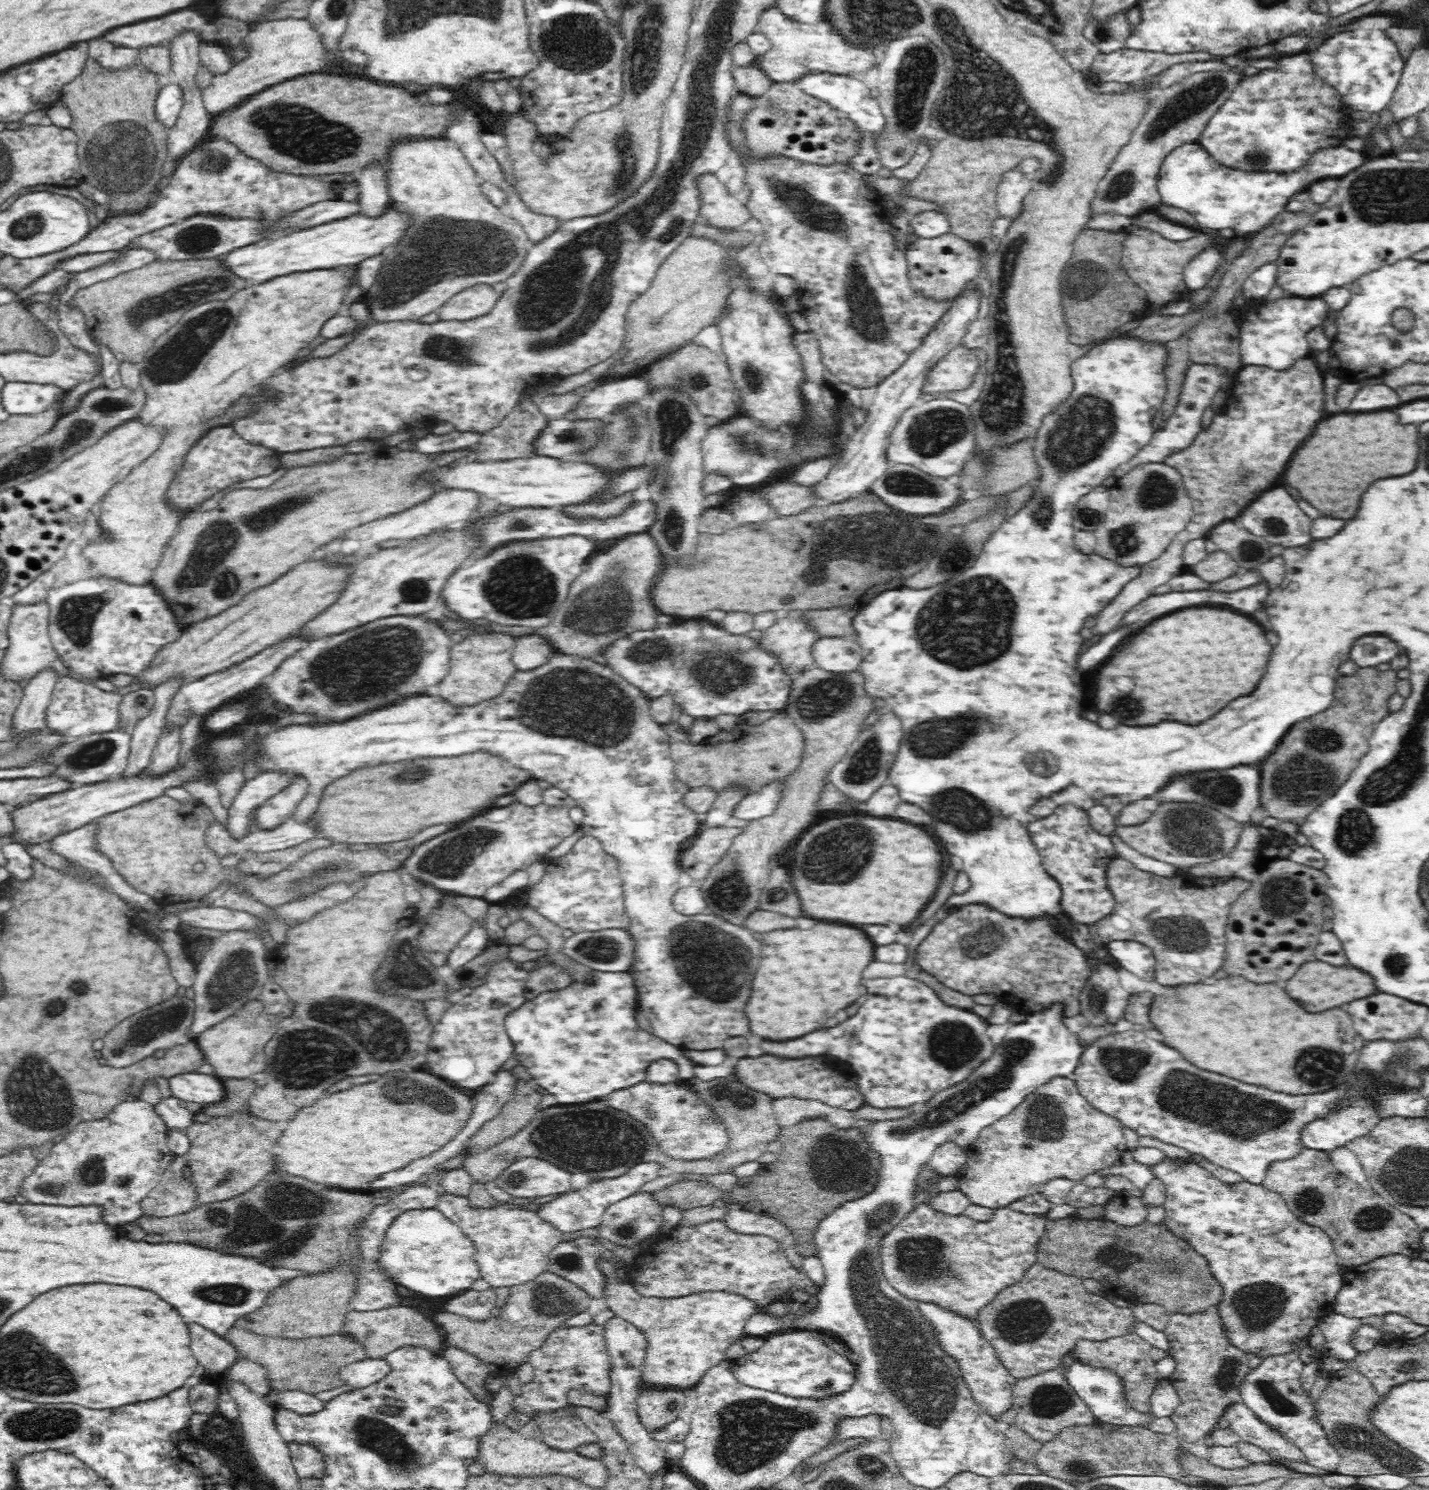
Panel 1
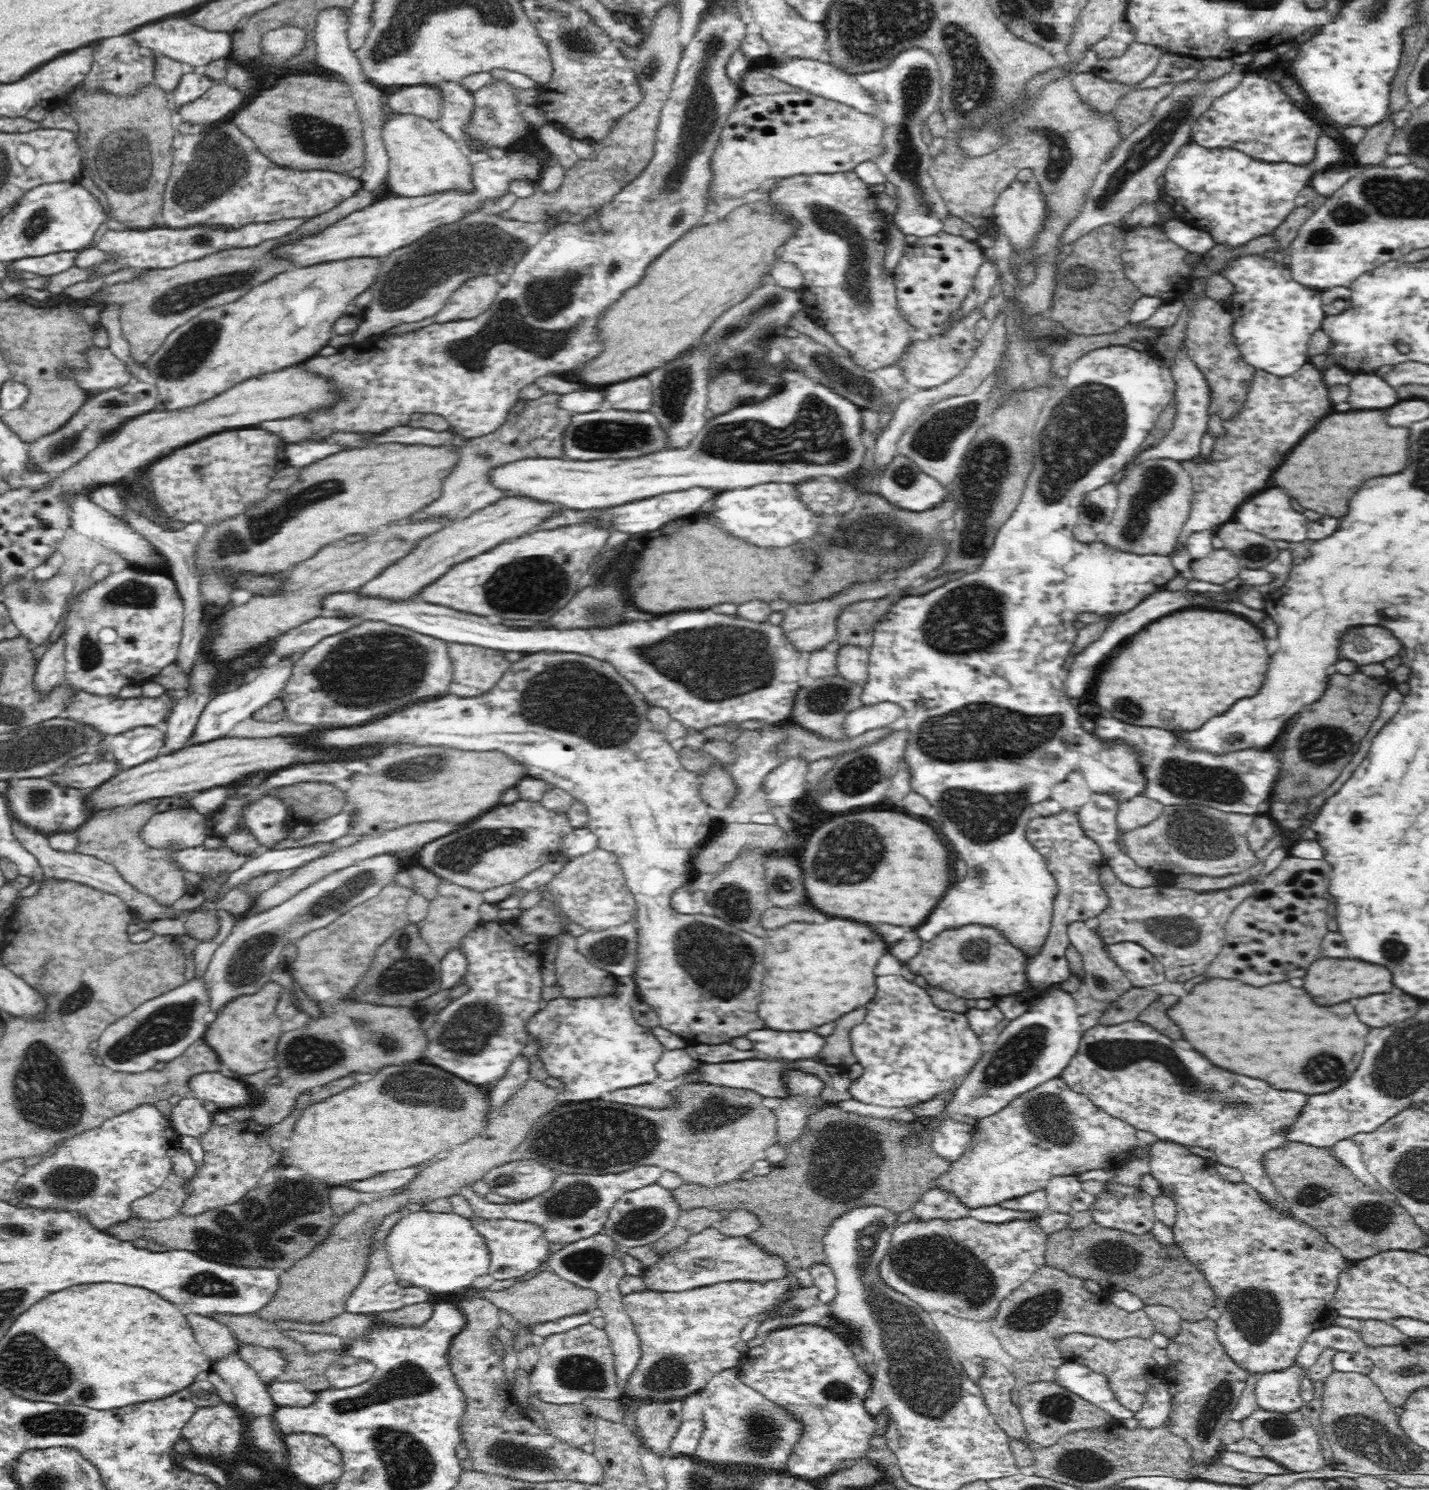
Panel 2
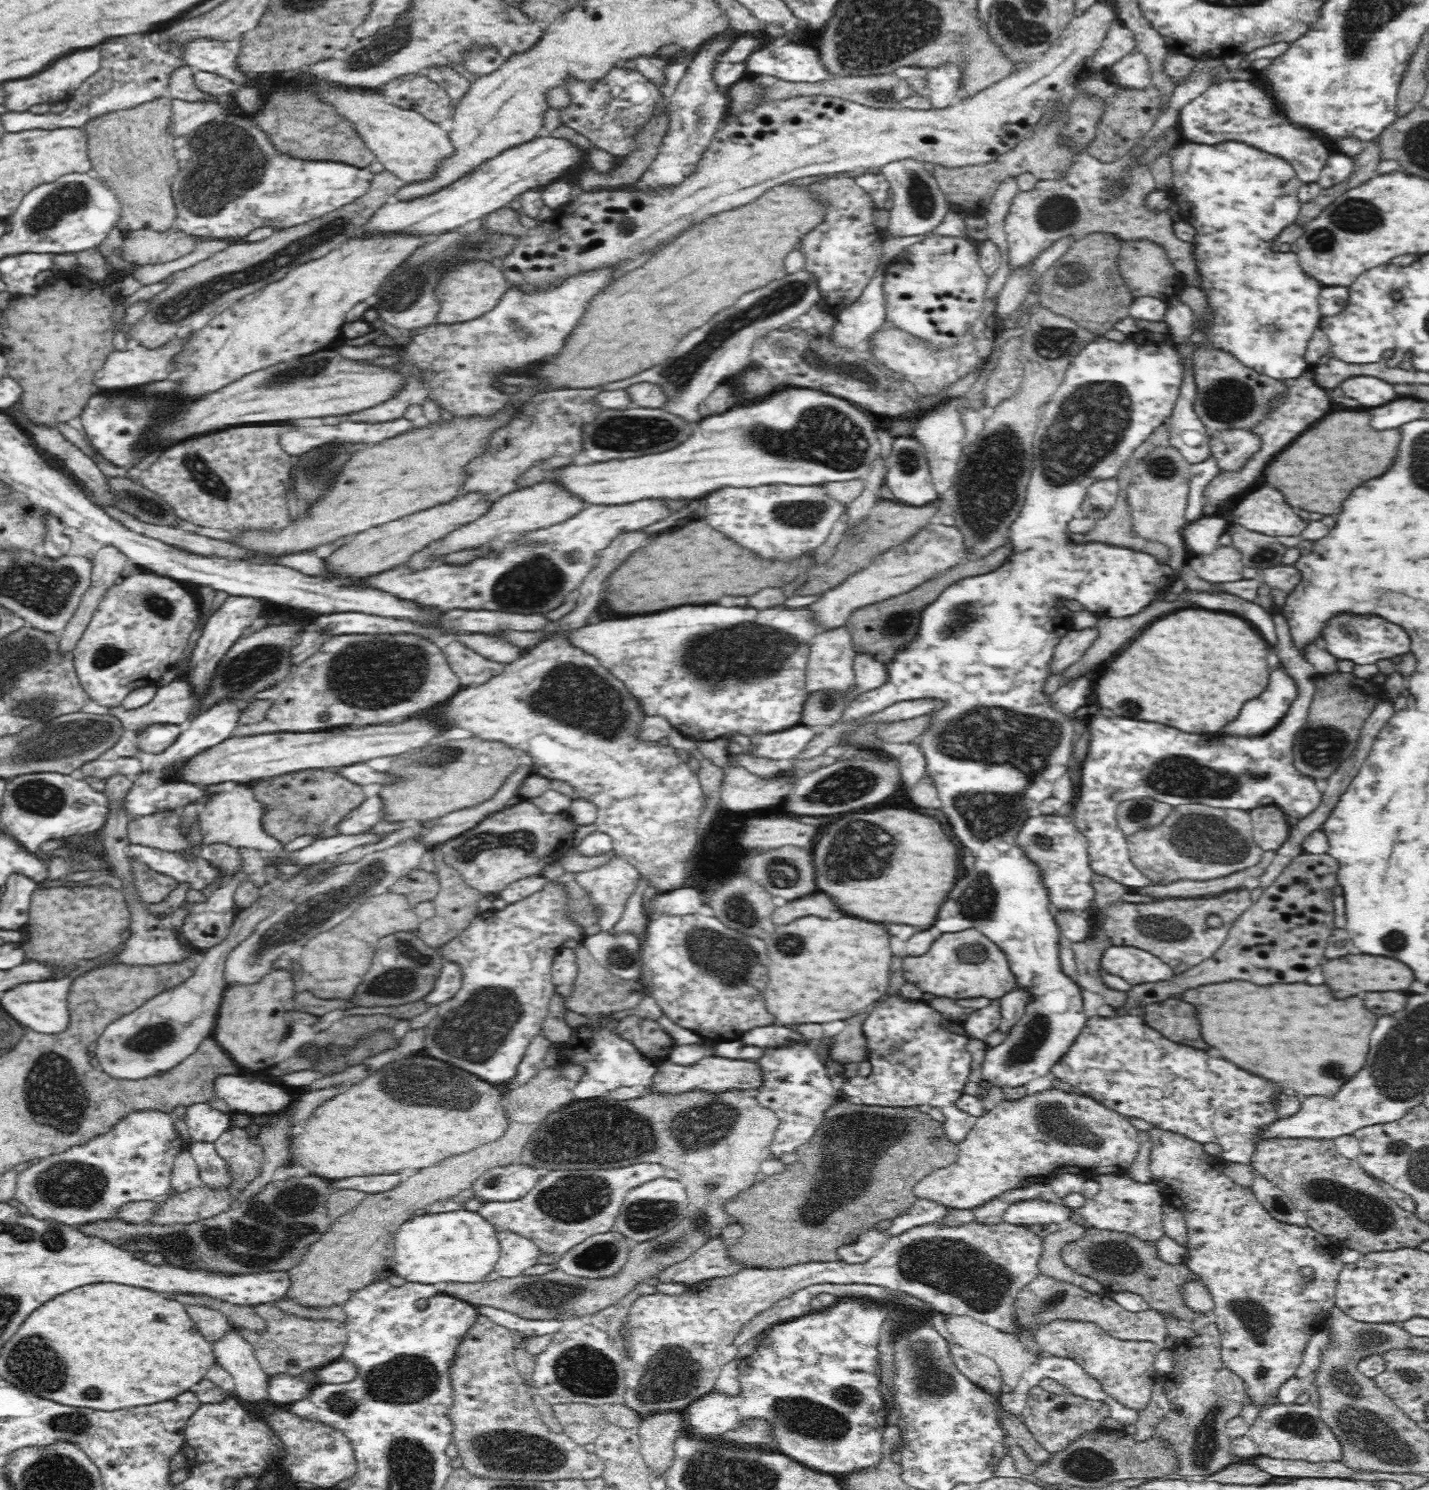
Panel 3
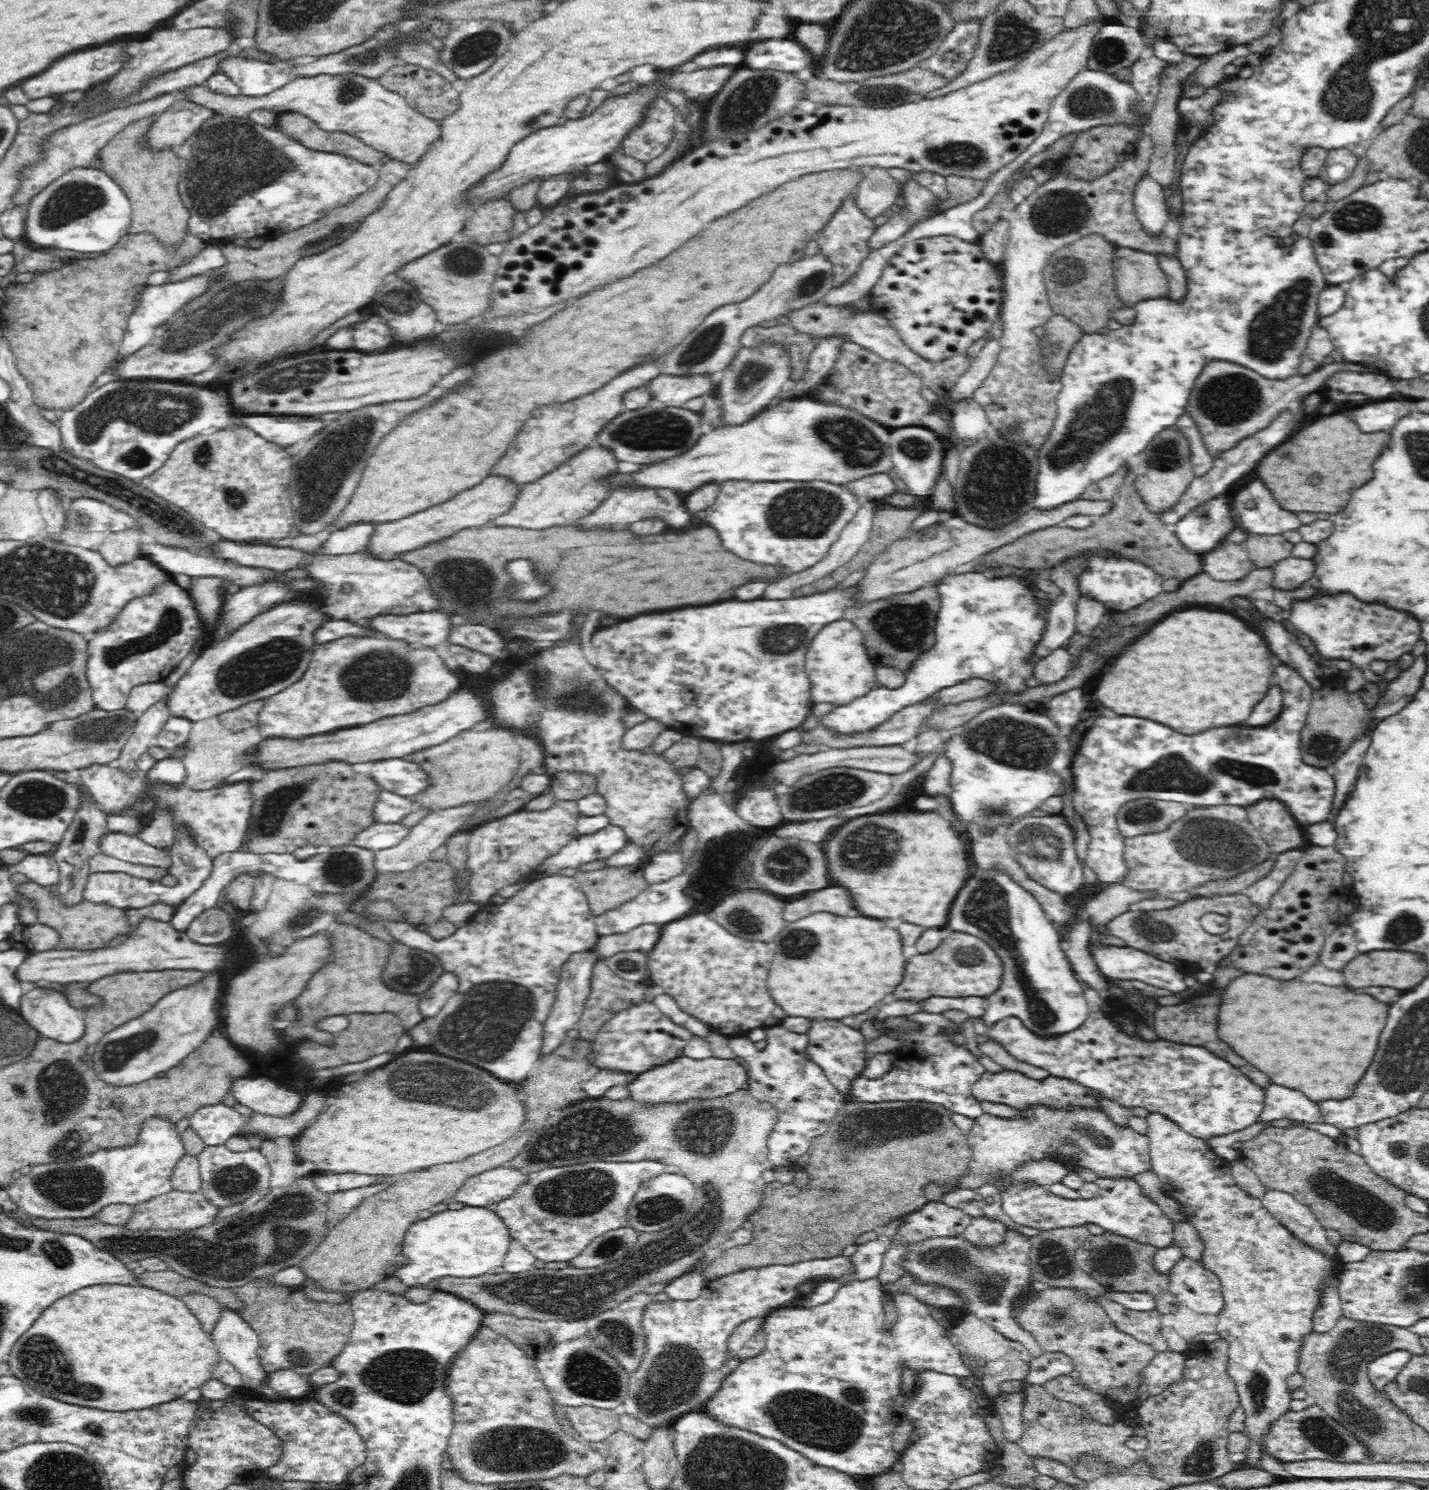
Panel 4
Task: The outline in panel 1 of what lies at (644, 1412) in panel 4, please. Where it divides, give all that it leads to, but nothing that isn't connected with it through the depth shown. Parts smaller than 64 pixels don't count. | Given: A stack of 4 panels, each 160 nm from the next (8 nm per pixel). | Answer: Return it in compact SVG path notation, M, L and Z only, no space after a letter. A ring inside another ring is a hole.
M926 1201L918 1204L879 1240L879 1259L888 1284L909 1299L932 1301L951 1312L974 1317L1006 1285L1014 1284L1035 1263L1036 1245L1044 1234L1045 1216L1018 1212L1010 1207L993 1209L991 1219L972 1220L964 1214L948 1214ZM600 1255L596 1263L598 1272L604 1276L604 1286L602 1286L602 1298L606 1302L608 1309L622 1320L631 1322L634 1326L644 1331L648 1337L646 1358L642 1372L644 1384L650 1384L657 1388L678 1388L684 1390L694 1387L704 1376L704 1373L719 1362L724 1360L724 1351L731 1344L740 1341L745 1336L743 1324L748 1320L754 1311L754 1305L735 1294L727 1292L702 1292L682 1298L674 1299L650 1299L643 1298L634 1290L634 1287L627 1280L618 1279L615 1266L606 1258Z

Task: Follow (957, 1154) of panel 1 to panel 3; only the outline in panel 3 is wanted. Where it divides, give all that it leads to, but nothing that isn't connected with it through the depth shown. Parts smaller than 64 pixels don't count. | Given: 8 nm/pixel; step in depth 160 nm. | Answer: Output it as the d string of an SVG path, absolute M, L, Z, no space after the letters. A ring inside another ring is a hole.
M902 994L882 996L862 1023L862 1037L866 1039L867 1060L872 1066L872 1074L848 1080L839 1085L840 1090L844 1091L849 1100L857 1101L862 1105L910 1107L924 1113L928 1112L927 1114L934 1120L942 1123L943 1139L948 1143L959 1145L968 1136L968 1132L974 1128L978 1118L954 1108L954 1102L958 1102L958 1098L964 1094L963 1086L968 1082L973 1060L970 1051L967 1050L970 1039L952 1032L948 1024L958 1024L958 1022L948 1022L946 1017L942 1017L942 1013L938 1012L938 1009L934 1009L926 1001L910 1000L910 998L904 998Z

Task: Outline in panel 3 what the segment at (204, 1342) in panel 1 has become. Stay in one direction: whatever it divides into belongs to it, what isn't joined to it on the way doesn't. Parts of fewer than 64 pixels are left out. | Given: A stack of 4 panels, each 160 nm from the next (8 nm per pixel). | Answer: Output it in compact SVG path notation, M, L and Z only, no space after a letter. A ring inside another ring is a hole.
M186 1306L186 1312L194 1320L199 1334L202 1334L210 1343L222 1340L232 1327L228 1319L222 1313L204 1308L204 1306Z

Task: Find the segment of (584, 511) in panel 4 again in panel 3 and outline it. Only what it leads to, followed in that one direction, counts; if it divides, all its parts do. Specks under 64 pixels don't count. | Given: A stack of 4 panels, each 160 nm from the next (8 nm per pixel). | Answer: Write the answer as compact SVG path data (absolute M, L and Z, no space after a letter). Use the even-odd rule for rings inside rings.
M542 481L534 484L534 486L506 494L496 502L490 503L482 516L454 529L441 539L425 545L421 552L414 553L408 562L401 567L408 568L408 571L412 572L426 571L438 566L438 564L443 565L450 554L482 549L484 546L488 546L490 542L494 542L496 538L500 538L502 534L522 534L522 532L530 532L530 530L538 530L558 524L558 522L568 520L578 514L584 507L586 507L586 504L583 504L581 500L576 500L575 496L571 496L561 486L557 486L553 482Z

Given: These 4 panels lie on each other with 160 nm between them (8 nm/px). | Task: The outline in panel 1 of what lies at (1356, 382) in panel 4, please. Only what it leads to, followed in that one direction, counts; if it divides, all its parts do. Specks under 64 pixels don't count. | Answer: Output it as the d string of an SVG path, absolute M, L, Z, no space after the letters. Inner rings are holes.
M1368 384L1352 400L1350 410L1352 412L1374 412L1374 410L1384 410L1384 408L1394 408L1398 406L1398 394L1384 386L1384 384Z

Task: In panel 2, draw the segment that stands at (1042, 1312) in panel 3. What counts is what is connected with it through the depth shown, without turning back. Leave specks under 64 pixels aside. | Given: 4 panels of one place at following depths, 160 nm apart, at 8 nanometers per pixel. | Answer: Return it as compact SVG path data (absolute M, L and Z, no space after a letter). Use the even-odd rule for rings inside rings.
M1047 1264L1034 1271L1026 1282L1005 1296L996 1315L989 1322L990 1332L998 1338L1002 1350L1014 1358L1014 1374L1020 1376L1025 1383L1051 1381L1055 1378L1057 1368L1065 1362L1057 1343L1066 1335L1076 1332L1119 1341L1126 1337L1149 1339L1156 1331L1152 1321L1142 1310L1122 1310L1112 1301L1088 1291L1084 1287L1084 1280Z

